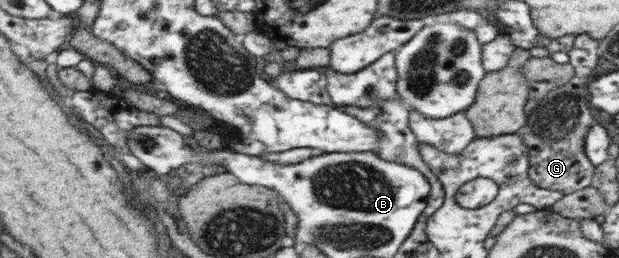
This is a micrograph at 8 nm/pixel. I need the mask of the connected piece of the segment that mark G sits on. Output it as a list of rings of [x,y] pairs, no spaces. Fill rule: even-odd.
[[[588,33],[577,34],[573,47],[567,52],[569,63],[574,67],[574,76],[554,91],[549,91],[539,109],[531,111],[527,125],[533,127],[533,133],[541,139],[541,145],[529,145],[529,178],[543,189],[559,190],[571,194],[591,186],[595,166],[585,155],[585,135],[595,125],[595,119],[589,108],[589,90],[587,85],[593,81],[593,69],[599,65],[599,40]]]

